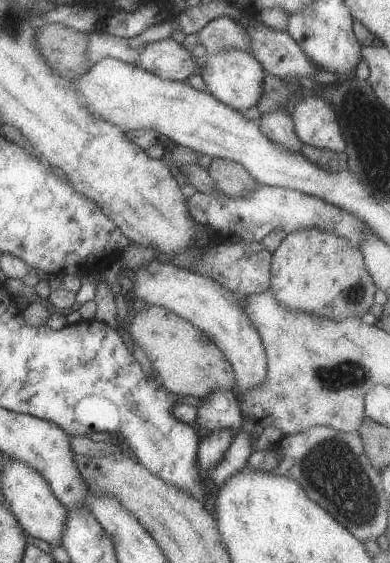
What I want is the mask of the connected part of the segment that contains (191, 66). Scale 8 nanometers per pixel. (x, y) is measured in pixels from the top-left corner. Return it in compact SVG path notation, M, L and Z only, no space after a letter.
M171 37L157 43L145 43L137 53L137 61L133 65L173 83L183 83L191 73L201 71L197 59Z

